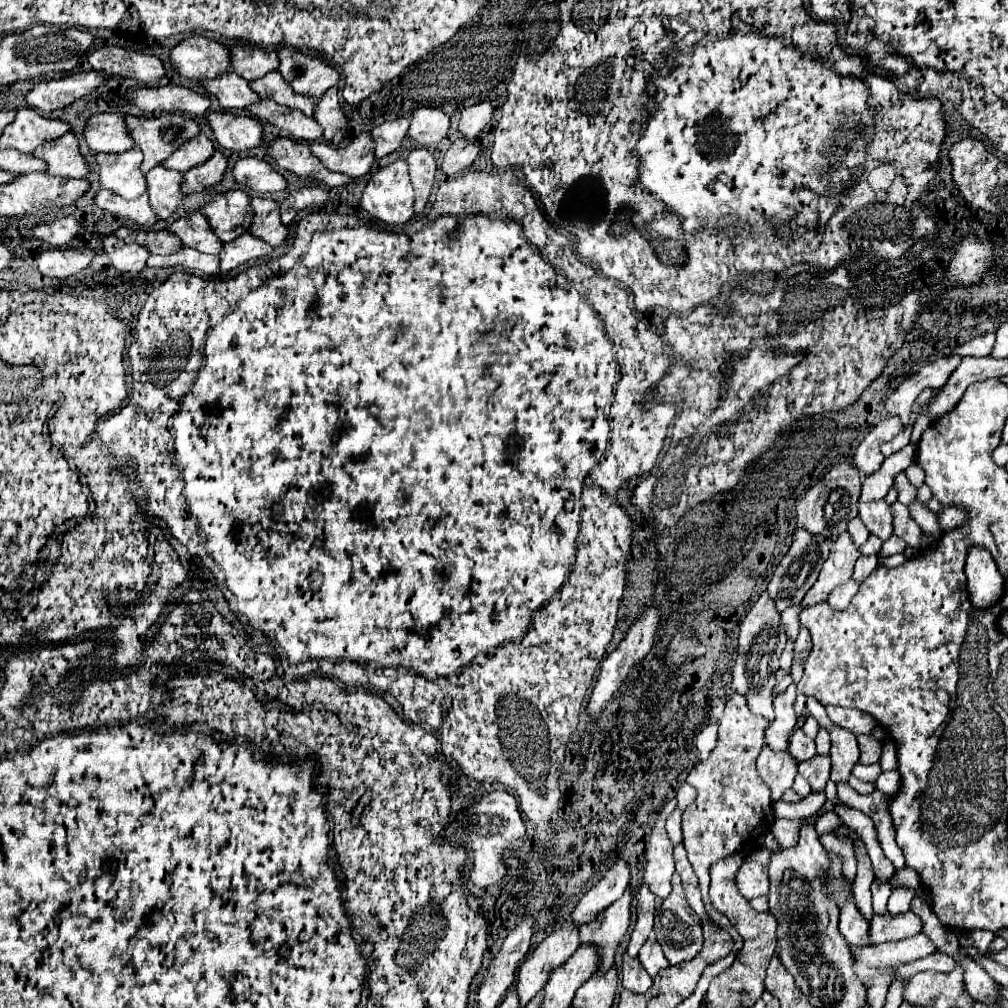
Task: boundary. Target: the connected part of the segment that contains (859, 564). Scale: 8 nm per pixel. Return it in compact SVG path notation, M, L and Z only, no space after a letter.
M870 555L870 557L860 557L856 561L856 567L854 567L854 577L856 583L862 583L862 579L866 579L866 575L870 575L870 571L876 567L876 555Z

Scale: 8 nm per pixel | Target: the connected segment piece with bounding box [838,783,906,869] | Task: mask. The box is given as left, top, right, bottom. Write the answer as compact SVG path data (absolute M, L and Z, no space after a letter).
M848 783L838 785L838 795L847 806L860 809L868 817L872 817L874 827L878 831L878 841L884 849L884 855L894 863L896 869L902 869L906 865L906 859L894 839L894 827L892 827L892 819L890 819L890 811L888 811L890 797L882 795L880 791L874 791L870 795L860 795Z

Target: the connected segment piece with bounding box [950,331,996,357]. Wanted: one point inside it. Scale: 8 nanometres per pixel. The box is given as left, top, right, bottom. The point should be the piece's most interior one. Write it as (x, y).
(982, 345)

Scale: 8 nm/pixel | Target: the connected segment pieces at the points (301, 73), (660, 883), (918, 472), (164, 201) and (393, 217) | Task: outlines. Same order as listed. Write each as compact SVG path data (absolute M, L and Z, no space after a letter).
M282 47L278 55L280 55L280 69L278 71L294 87L294 91L298 91L302 95L322 97L330 87L338 85L338 71L328 61L324 61L320 57L306 55L306 53L302 53L298 49L292 49L292 47Z
M670 801L664 811L660 813L650 841L646 845L646 871L644 871L644 883L650 887L650 891L660 897L666 899L666 895L670 895L670 879L674 875L674 859L672 859L672 843L666 835L664 823L670 817L670 813L674 811L676 801Z
M914 463L906 469L906 475L908 475L908 479L910 479L910 483L914 487L920 487L924 483L924 471L918 465L914 465Z
M154 167L146 173L150 205L160 219L168 219L186 197L180 189L184 175L166 167Z
M396 161L374 173L360 203L372 217L384 223L400 225L410 221L414 215L414 189L408 175L408 163Z

